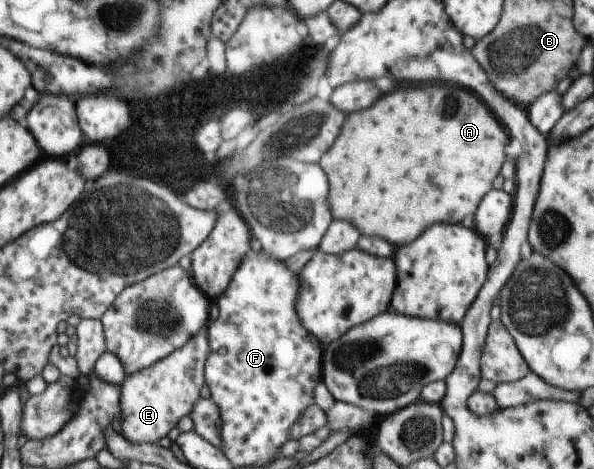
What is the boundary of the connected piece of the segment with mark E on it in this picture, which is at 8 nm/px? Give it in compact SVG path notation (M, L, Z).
M208 325L191 337L186 345L174 350L150 367L127 374L120 385L121 427L125 440L133 444L158 444L178 422L192 413L204 385L204 364L209 354Z

